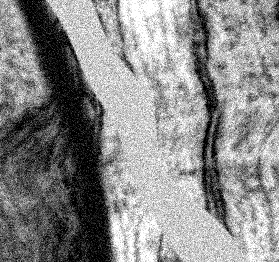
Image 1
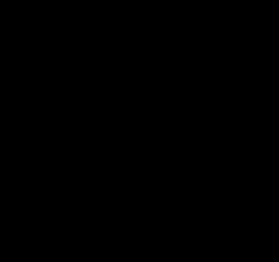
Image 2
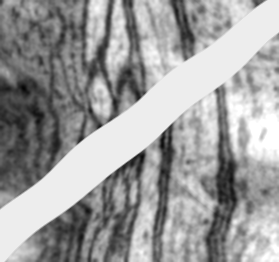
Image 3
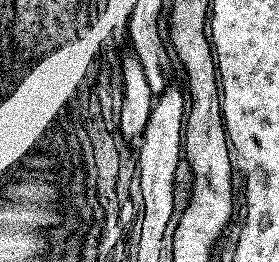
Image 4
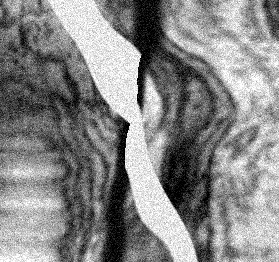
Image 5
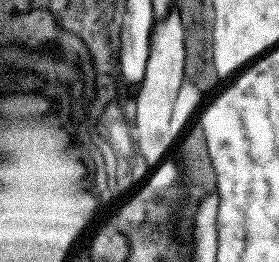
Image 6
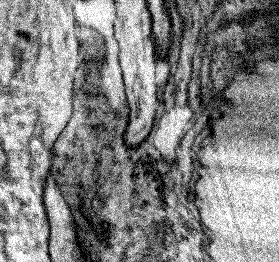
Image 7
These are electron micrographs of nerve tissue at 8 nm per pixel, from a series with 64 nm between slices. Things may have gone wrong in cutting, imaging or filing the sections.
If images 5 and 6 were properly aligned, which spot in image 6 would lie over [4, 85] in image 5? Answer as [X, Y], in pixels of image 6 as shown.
[13, 73]

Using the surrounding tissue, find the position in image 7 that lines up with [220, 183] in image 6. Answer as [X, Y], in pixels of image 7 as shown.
[46, 188]

